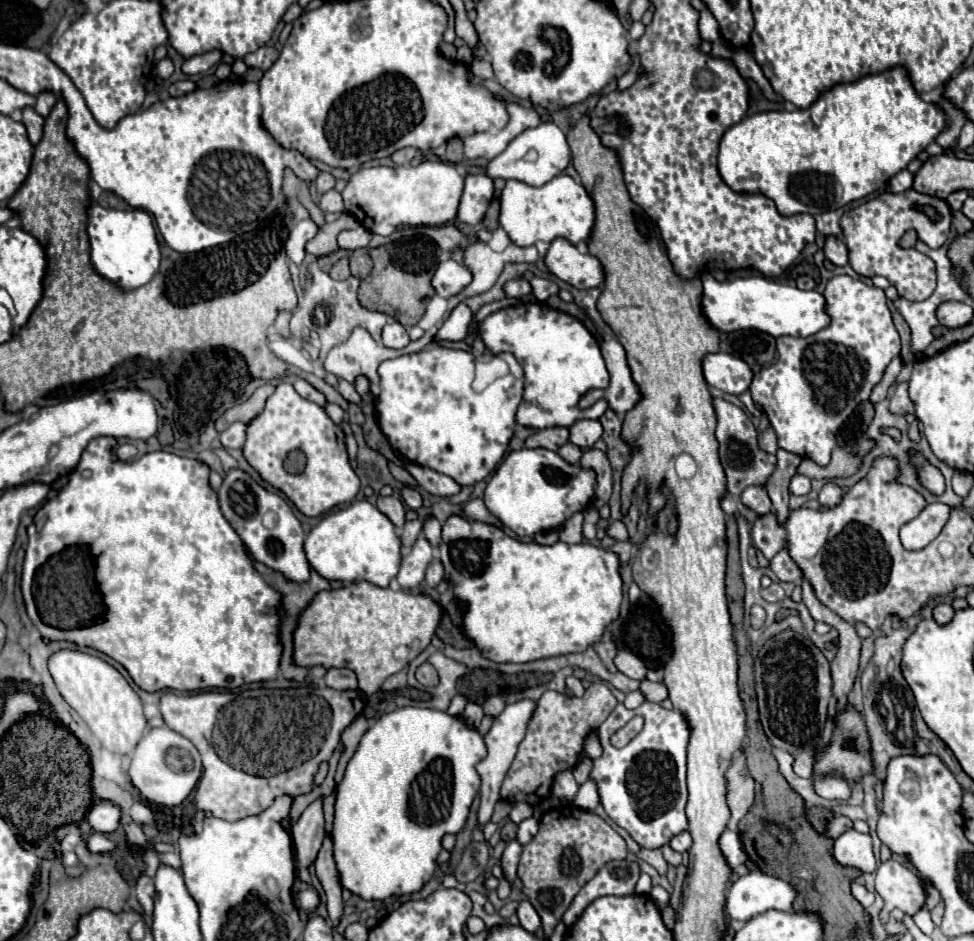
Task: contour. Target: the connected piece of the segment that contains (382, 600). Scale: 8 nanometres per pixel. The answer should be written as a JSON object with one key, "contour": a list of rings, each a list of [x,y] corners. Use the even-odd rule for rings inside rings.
{"contour":[[[358,580],[338,590],[320,592],[312,600],[294,632],[294,662],[306,668],[352,668],[358,676],[358,690],[372,696],[388,676],[406,668],[430,644],[442,616],[444,608],[428,594],[406,594]],[[414,638],[418,638],[418,652],[412,650]]]}

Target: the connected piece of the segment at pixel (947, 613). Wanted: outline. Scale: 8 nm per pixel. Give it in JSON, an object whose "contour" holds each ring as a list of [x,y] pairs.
{"contour":[[[938,604],[936,608],[934,608],[934,620],[936,620],[936,624],[940,624],[940,626],[944,626],[944,624],[948,624],[952,618],[954,618],[954,608],[950,606],[950,604]]]}

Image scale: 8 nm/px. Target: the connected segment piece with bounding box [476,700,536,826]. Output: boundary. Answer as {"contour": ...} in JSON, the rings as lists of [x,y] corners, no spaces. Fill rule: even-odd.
{"contour":[[[520,700],[520,702],[514,702],[514,704],[508,704],[500,716],[494,718],[494,724],[492,728],[488,730],[488,734],[484,736],[486,740],[486,746],[488,746],[488,756],[478,764],[478,774],[482,778],[482,788],[480,788],[480,810],[478,810],[478,824],[486,824],[490,822],[490,816],[492,816],[492,810],[494,810],[494,804],[500,800],[500,786],[502,786],[502,780],[516,756],[516,748],[518,744],[522,742],[522,738],[526,736],[526,726],[532,718],[536,710],[536,702],[534,700]]]}

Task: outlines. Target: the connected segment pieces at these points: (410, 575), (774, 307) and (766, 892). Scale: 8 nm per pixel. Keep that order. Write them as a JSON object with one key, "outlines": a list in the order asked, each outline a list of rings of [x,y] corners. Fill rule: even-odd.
{"outlines":[[[[424,534],[416,540],[414,548],[404,556],[400,572],[396,576],[398,584],[402,588],[416,588],[422,580],[424,580],[424,572],[428,568],[428,564],[434,558],[434,550],[428,544],[428,540],[424,538]]],[[[712,274],[702,276],[704,294],[702,308],[710,324],[720,332],[734,332],[740,328],[760,328],[770,336],[800,336],[808,338],[830,324],[826,312],[824,294],[816,290],[800,290],[796,286],[780,284],[764,276],[732,278],[728,282],[718,282]]],[[[754,870],[732,884],[726,896],[726,912],[740,924],[772,908],[788,912],[792,910],[794,898],[796,890],[788,882]]]]}

